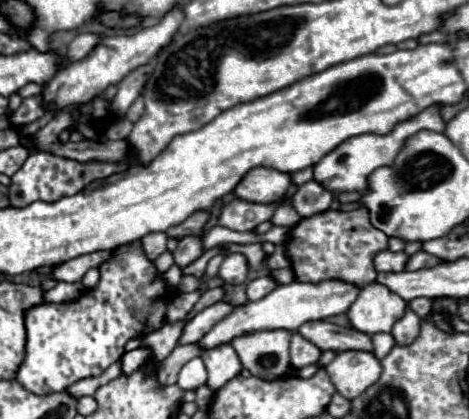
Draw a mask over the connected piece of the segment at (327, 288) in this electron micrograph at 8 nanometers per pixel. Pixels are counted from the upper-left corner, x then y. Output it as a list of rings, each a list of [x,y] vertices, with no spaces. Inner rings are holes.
[[[292,281],[290,285],[278,285],[278,289],[274,289],[266,297],[258,301],[246,301],[244,305],[234,307],[234,311],[228,317],[224,317],[210,333],[206,333],[200,339],[200,345],[204,349],[212,349],[222,343],[230,343],[238,335],[254,333],[254,331],[270,331],[270,329],[296,331],[306,321],[326,319],[332,315],[346,313],[356,297],[358,297],[358,287],[342,283],[342,281],[322,281],[318,285]]]

